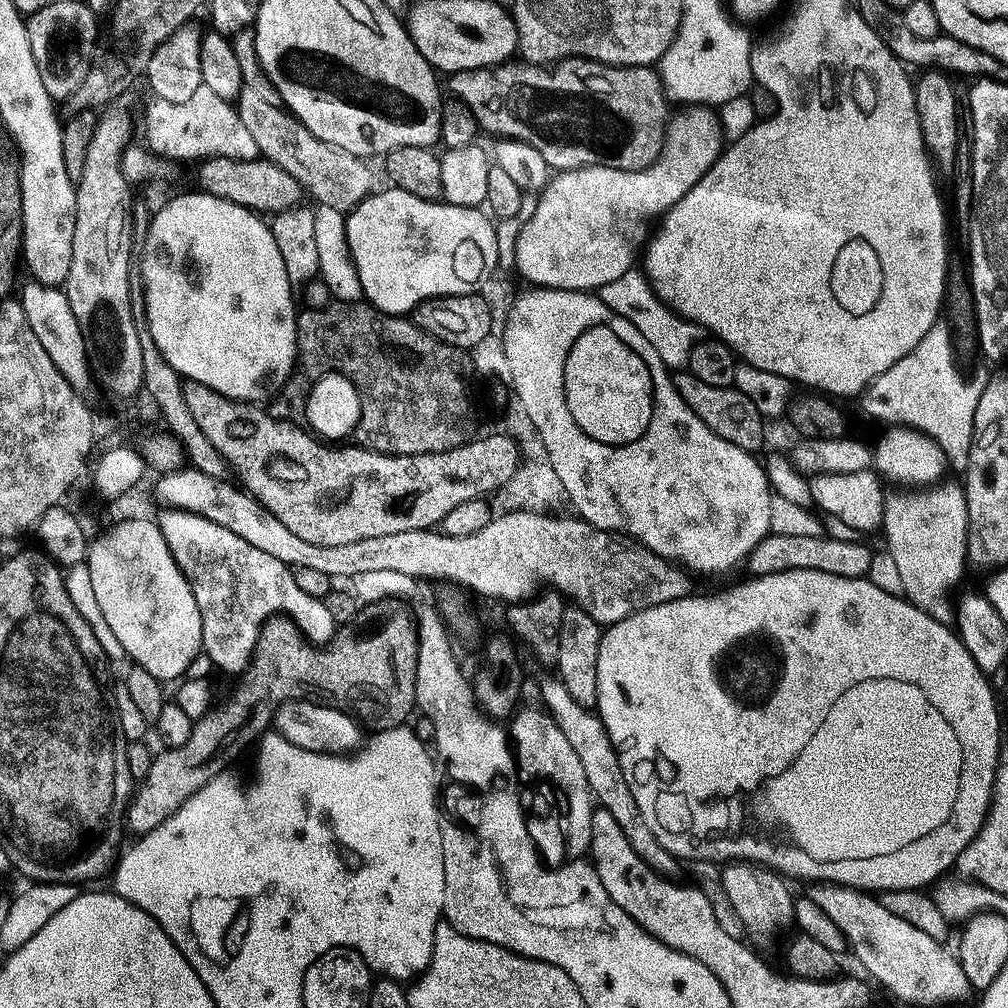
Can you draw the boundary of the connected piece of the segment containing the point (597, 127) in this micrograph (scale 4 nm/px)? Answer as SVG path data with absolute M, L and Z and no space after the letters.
M561 60L555 66L509 62L507 64L500 64L496 68L483 68L482 70L474 70L473 72L458 72L449 80L452 81L446 84L447 91L449 88L456 95L453 97L472 111L474 118L485 133L489 132L490 135L494 136L493 138L521 141L531 141L534 132L536 136L544 133L544 144L548 144L548 148L544 148L544 152L548 152L548 156L552 156L552 160L556 160L556 156L568 156L568 160L576 160L576 164L583 164L585 168L601 167L622 170L623 172L641 172L649 168L654 162L658 162L658 158L664 149L664 139L668 133L670 123L670 111L668 112L670 101L668 99L668 91L665 90L664 84L660 80L660 73L655 67L611 68L593 60Z

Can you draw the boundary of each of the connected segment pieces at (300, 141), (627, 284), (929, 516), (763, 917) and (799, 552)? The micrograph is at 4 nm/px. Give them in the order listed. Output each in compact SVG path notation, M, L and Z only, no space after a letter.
M245 95L239 101L238 113L250 135L257 143L257 150L263 159L274 166L286 170L305 188L305 191L322 207L329 207L345 214L351 214L361 202L377 191L373 166L367 159L348 154L346 150L319 141L299 121L289 114L279 103L259 100L256 96Z
M633 270L622 274L622 278L600 289L598 295L600 301L611 312L626 318L626 322L630 322L630 326L634 326L634 330L638 330L638 334L642 334L642 338L646 338L650 346L658 350L658 358L662 358L662 362L668 369L687 369L691 351L694 350L694 346L698 346L700 341L705 339L705 329L694 321L679 316L673 308L662 303L660 295L652 289L652 283L643 271Z
M950 481L910 494L914 496L894 496L885 501L883 532L896 568L896 574L904 590L903 595L909 603L923 612L929 613L938 622L951 625L955 621L955 607L949 602L948 594L961 580L964 570L968 568L968 530L969 504L967 491Z
M732 862L720 876L720 884L728 895L728 904L736 911L738 919L748 932L756 936L772 936L783 928L792 928L796 919L796 900L788 889L789 881L780 873L765 868L763 864Z
M769 534L764 541L752 551L751 556L746 561L746 568L752 571L753 577L773 576L774 574L786 574L794 570L818 570L822 574L834 574L838 578L854 578L855 580L865 579L872 568L872 552L866 545L860 544L856 540L842 540L831 538L827 535L816 538L790 538Z

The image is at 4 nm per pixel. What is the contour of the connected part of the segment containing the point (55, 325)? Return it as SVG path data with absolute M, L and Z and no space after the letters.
M39 282L29 283L25 286L24 293L19 293L18 299L24 306L30 330L38 334L38 342L42 342L46 354L50 354L54 366L58 366L58 370L67 378L72 388L81 394L87 393L87 388L94 384L94 372L90 367L88 344L78 326L78 318L74 318L74 310L70 310L67 291L48 288Z

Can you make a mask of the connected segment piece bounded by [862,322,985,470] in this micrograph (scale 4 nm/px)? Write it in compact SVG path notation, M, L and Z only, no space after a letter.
M941 322L932 327L930 334L926 334L926 338L918 342L916 349L902 358L902 362L898 362L875 380L867 392L863 393L862 401L864 400L866 415L881 420L884 426L913 428L916 432L921 432L944 451L953 469L956 467L964 470L970 462L970 450L974 442L974 418L978 414L978 402L984 393L984 386L983 379L967 380L964 377L964 372L956 361L956 336L947 322Z

